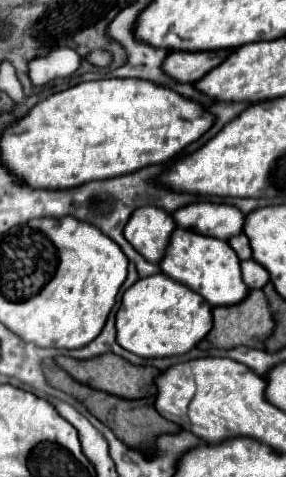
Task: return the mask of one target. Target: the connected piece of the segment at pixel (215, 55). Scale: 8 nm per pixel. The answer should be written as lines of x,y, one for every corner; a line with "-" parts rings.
173,51
165,57
161,69
165,75
175,79
177,83
195,83
205,73
209,73
225,55
231,51
207,51
207,53
183,53

